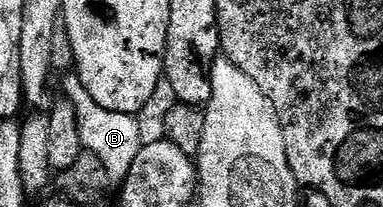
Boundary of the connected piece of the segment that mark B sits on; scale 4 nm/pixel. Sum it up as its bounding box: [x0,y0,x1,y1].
[61,72,143,184]

